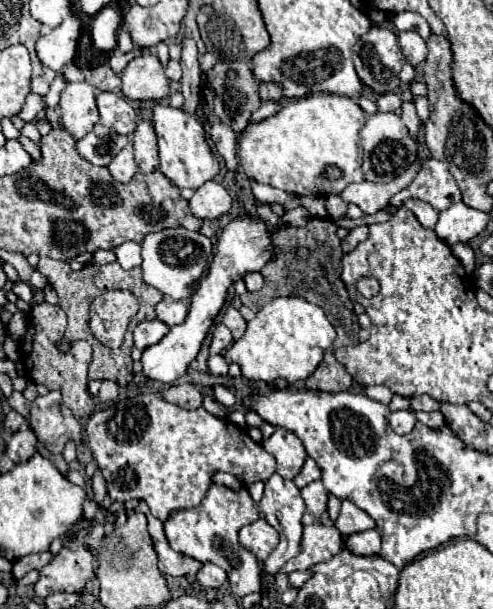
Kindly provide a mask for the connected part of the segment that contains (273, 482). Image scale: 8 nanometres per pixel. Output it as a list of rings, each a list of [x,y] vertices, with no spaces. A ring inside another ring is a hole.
[[[277,472],[265,482],[265,492],[263,492],[263,498],[259,502],[259,516],[263,520],[267,520],[277,532],[279,532],[279,546],[273,550],[273,554],[265,560],[265,570],[269,574],[277,574],[279,568],[283,568],[283,564],[287,560],[291,560],[293,556],[299,554],[299,546],[301,546],[301,534],[303,534],[303,526],[301,526],[301,516],[305,512],[305,502],[299,494],[299,488],[295,486],[293,480],[285,480],[281,478]]]

